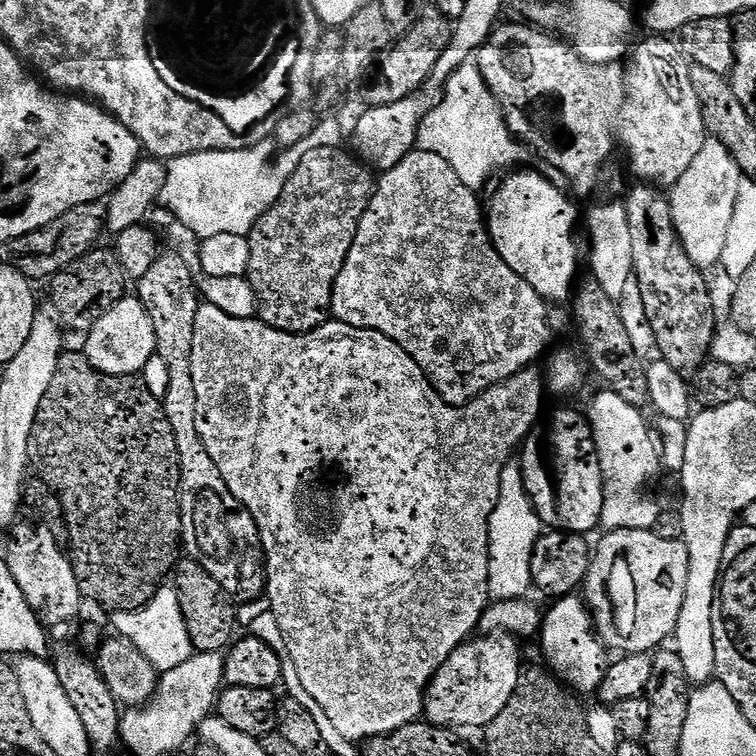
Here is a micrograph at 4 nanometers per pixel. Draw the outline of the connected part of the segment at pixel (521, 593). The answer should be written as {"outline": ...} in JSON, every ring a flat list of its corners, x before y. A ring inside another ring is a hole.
{"outline":[[510,462,502,470,498,502,488,527,488,594,493,601,522,600,533,587,530,558,542,535,542,521,522,479,519,463]]}

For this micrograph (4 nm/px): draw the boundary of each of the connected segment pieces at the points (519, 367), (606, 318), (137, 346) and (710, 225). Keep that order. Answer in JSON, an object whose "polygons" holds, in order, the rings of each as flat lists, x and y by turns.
{"polygons":[[[414,150,409,156,402,158,402,162,394,166,394,170,385,172,379,177,378,187,373,191,372,200,358,222,358,230,350,246,350,254,346,254,346,262,334,282,330,309,331,319,341,320,349,329,381,332,386,338,402,346,406,355,424,373,424,378,431,384,432,389,446,403,453,406,468,404,486,390,490,390,490,386,500,384,523,372,525,368,535,365,536,358,548,344,549,305,543,296,536,293,534,286,527,284,523,276,514,274,514,270,510,270,510,266,502,262,498,250,492,244,492,237,488,234,485,209,476,201,475,196,477,195,460,181,458,174,454,174,450,165,436,154]],[[595,282,582,284,579,285,571,304,573,303,572,316,576,319,576,332,584,343,583,355,586,360,588,355,587,363,590,368,592,363,597,378,604,383,601,385,607,391,618,394,618,398,630,402,630,406,643,409,648,404,646,371,642,364,640,368,640,362,636,358,637,347,622,324,617,301,611,300]],[[132,294,125,295,123,300,106,310,83,340,82,355,88,359,88,365,103,376,135,377,157,353,150,314,145,310,144,303]],[[708,138,705,139,702,150,698,150,698,158,690,162,686,174,682,174,682,178,678,178,678,182,673,184,667,193,666,199,680,245,684,247,684,253,690,258,692,265,698,269,707,270,707,268,717,267,720,264,722,250,726,246,726,234,730,230,730,218,734,218,734,206,738,193,741,191,736,179,741,179,741,176,740,167,736,165,736,160,726,150,726,146,722,146,717,140]]]}

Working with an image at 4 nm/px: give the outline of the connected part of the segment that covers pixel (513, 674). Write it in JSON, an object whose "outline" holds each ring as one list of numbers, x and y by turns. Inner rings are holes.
{"outline":[[507,634,476,639,454,650,454,654,428,683,428,691,422,697,422,716,434,728,483,730,514,698,522,671,520,648,516,645,519,643]]}

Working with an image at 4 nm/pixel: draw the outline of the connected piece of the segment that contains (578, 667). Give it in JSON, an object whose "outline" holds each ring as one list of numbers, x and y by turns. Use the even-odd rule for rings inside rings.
{"outline":[[573,594,557,599,553,604,556,605,549,612,543,613,538,633,540,648,544,651,543,663,551,669,557,680,573,693,599,693,604,675,610,667,610,659,608,660,609,653,605,645,598,639,597,629,585,601,579,595]]}

